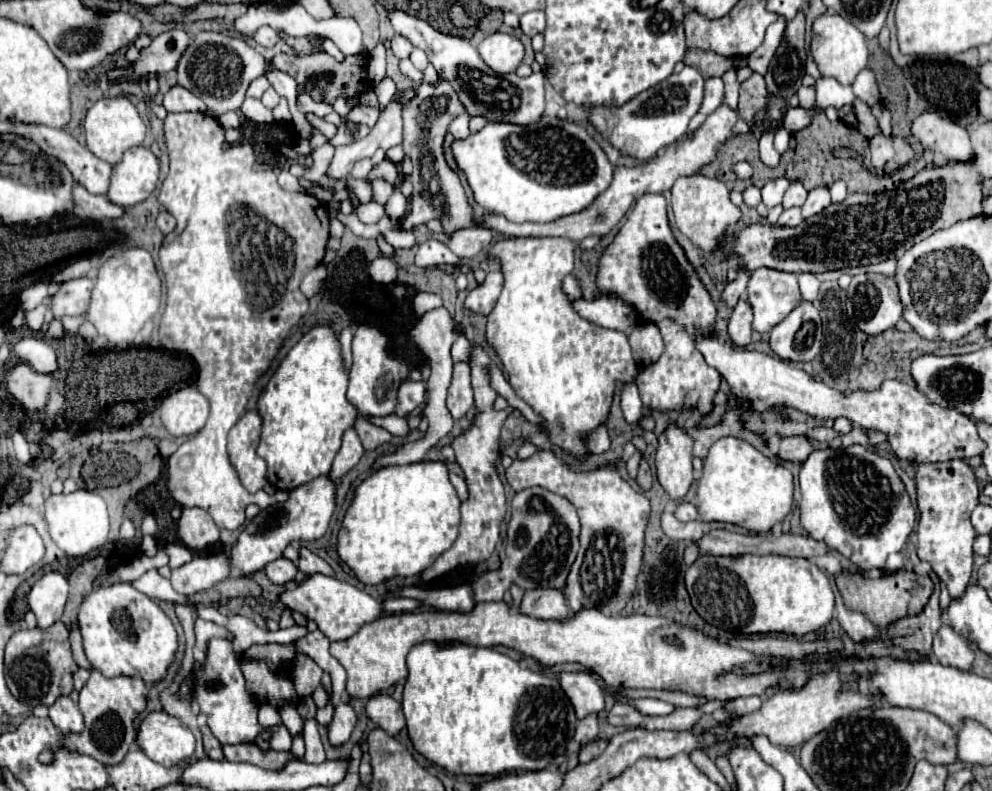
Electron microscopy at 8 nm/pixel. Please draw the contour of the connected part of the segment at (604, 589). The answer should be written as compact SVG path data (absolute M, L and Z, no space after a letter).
M540 450L528 460L514 460L512 466L506 470L506 476L508 484L516 492L540 486L564 496L566 500L570 500L580 516L580 552L564 588L568 608L572 612L596 608L608 616L620 614L634 594L636 576L642 564L644 528L650 514L648 498L642 492L636 492L610 466L594 472L574 472L548 450Z

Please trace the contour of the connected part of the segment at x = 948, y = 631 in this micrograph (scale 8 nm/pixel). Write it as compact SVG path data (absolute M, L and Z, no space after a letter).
M946 624L934 634L932 654L942 666L952 666L962 672L966 672L974 660L970 642L962 638L952 626L946 626Z

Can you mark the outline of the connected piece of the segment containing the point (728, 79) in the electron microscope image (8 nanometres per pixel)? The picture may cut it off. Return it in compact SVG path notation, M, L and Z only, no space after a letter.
M728 70L722 76L722 82L724 82L724 104L734 110L738 106L738 88L740 88L740 82L736 80L736 70Z

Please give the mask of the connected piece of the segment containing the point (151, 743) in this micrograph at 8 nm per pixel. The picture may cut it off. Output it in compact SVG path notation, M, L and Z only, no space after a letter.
M152 712L138 730L138 744L154 762L172 768L192 758L196 738L178 718L166 712Z

